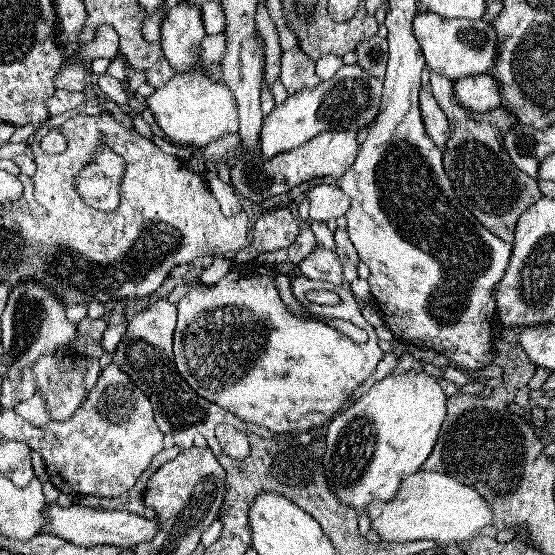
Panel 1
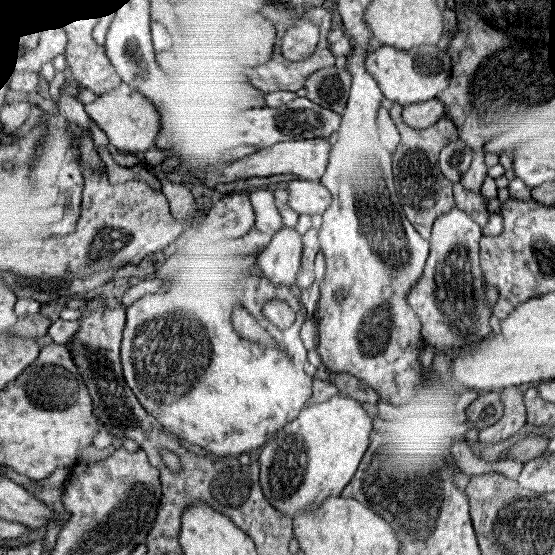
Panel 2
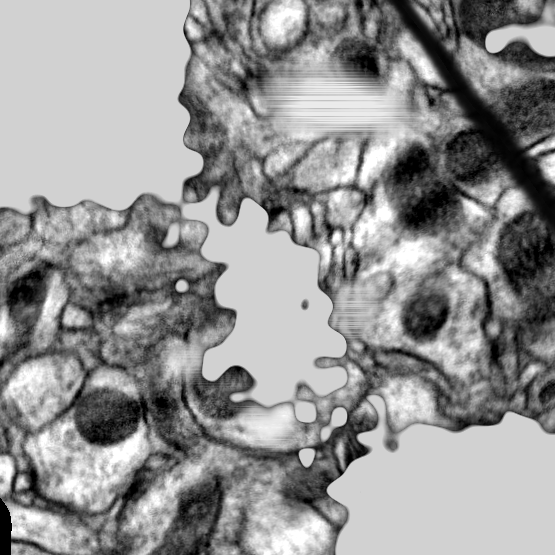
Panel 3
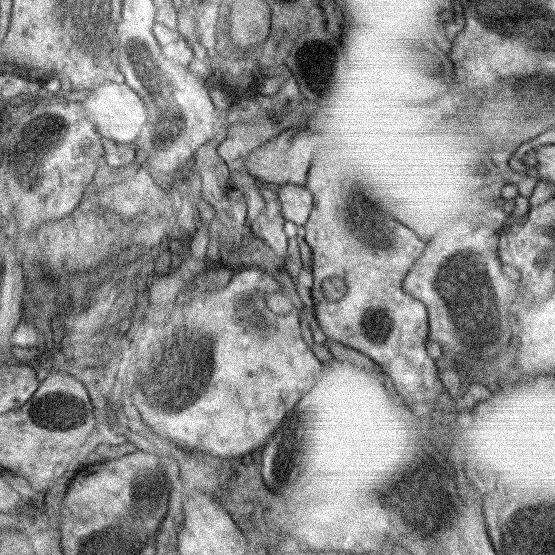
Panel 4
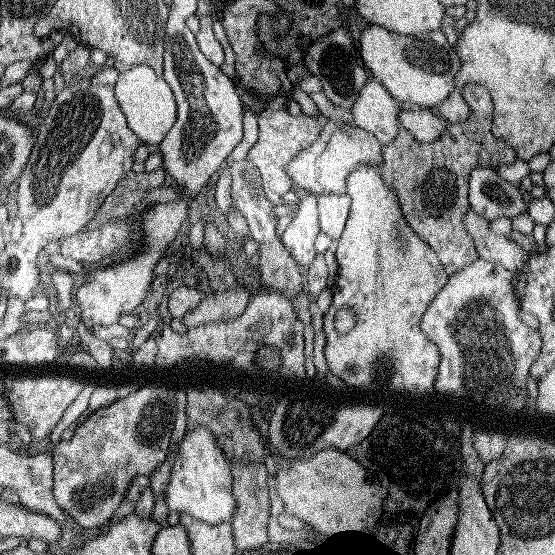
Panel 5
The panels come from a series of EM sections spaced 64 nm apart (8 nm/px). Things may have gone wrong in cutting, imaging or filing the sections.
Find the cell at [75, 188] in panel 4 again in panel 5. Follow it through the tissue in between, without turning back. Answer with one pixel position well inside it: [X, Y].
[82, 151]

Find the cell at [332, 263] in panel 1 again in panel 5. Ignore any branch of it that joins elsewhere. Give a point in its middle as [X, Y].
[301, 239]

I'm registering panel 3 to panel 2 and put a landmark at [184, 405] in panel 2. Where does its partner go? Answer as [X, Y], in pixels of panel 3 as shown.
[242, 415]

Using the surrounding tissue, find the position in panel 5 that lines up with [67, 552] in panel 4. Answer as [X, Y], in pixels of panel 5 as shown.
[57, 500]

